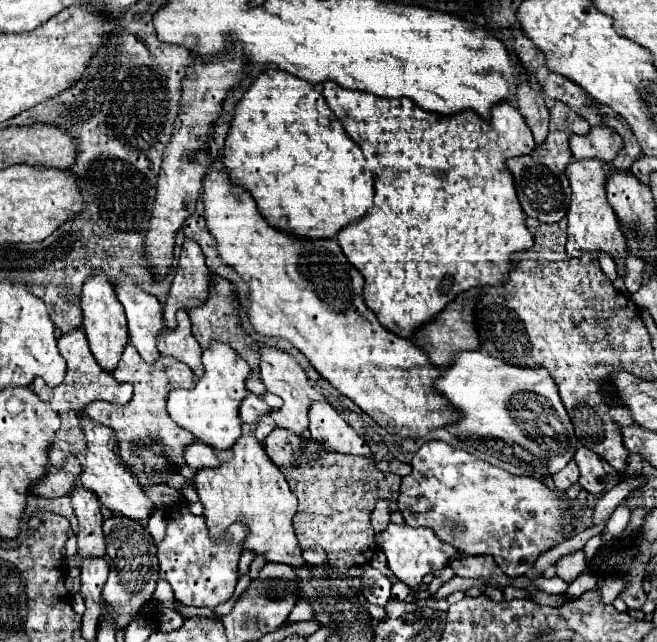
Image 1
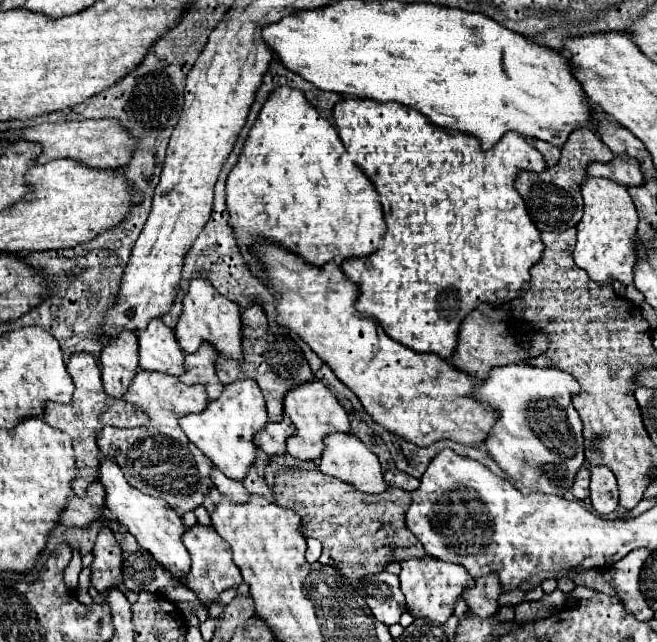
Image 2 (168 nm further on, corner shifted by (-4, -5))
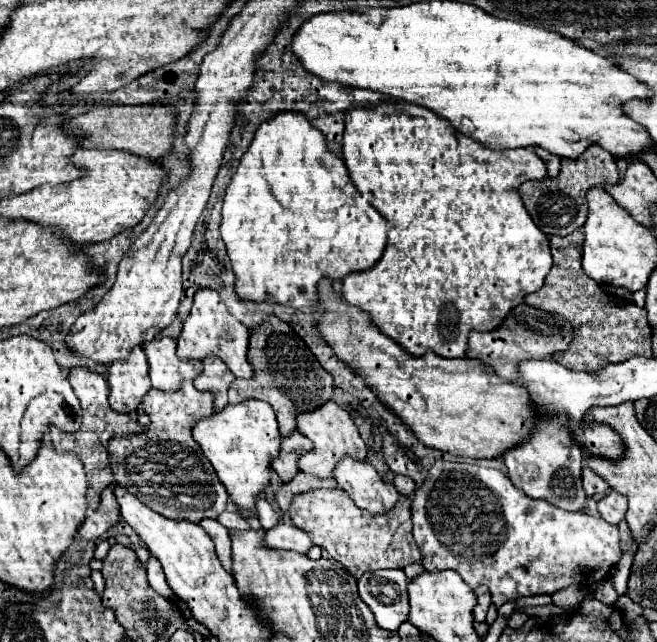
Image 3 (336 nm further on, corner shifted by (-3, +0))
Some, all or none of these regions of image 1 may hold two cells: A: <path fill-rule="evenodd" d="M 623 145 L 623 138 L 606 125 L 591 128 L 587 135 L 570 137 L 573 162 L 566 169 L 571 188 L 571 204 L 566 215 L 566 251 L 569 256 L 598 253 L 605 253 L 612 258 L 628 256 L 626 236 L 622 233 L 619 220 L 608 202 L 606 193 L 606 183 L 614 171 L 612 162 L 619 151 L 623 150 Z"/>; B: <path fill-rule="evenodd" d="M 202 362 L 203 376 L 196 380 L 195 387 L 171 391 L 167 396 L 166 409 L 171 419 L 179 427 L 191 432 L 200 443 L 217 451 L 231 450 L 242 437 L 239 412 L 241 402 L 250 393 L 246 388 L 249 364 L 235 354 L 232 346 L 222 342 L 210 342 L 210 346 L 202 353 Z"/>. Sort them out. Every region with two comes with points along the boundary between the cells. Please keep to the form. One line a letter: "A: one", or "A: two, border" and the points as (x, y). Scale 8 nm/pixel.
A: two, border (573, 160), (598, 158), (611, 164)
B: one

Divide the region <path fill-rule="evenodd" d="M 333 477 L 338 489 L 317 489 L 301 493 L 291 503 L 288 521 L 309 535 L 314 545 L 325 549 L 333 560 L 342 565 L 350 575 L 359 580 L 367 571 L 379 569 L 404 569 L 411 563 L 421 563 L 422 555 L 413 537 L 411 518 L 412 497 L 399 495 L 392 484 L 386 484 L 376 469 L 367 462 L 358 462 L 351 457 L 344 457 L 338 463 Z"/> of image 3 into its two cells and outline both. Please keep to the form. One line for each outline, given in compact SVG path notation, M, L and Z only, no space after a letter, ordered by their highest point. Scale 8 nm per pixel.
M351 457L340 460L333 477L339 489L349 495L355 506L372 515L390 511L401 497L394 485L382 481L370 463L358 462Z
M317 489L301 493L291 503L288 521L295 527L309 535L314 545L325 549L333 560L342 565L350 575L359 580L367 571L379 569L404 569L411 563L421 563L422 555L418 544L413 537L413 524L411 518L412 497L399 497L398 503L390 511L382 515L372 515L355 506L354 501L341 489Z

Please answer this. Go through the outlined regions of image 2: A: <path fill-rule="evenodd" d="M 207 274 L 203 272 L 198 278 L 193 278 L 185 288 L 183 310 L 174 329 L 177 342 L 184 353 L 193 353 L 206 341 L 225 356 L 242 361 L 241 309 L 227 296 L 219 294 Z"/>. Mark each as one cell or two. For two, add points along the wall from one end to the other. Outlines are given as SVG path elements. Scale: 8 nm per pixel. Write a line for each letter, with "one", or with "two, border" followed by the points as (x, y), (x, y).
A: one

